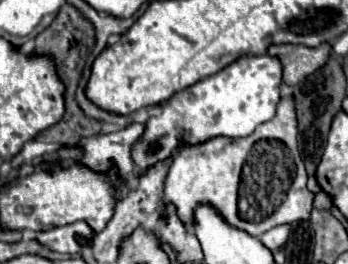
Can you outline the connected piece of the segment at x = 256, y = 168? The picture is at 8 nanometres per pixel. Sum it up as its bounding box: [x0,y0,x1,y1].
[164,96,314,236]

